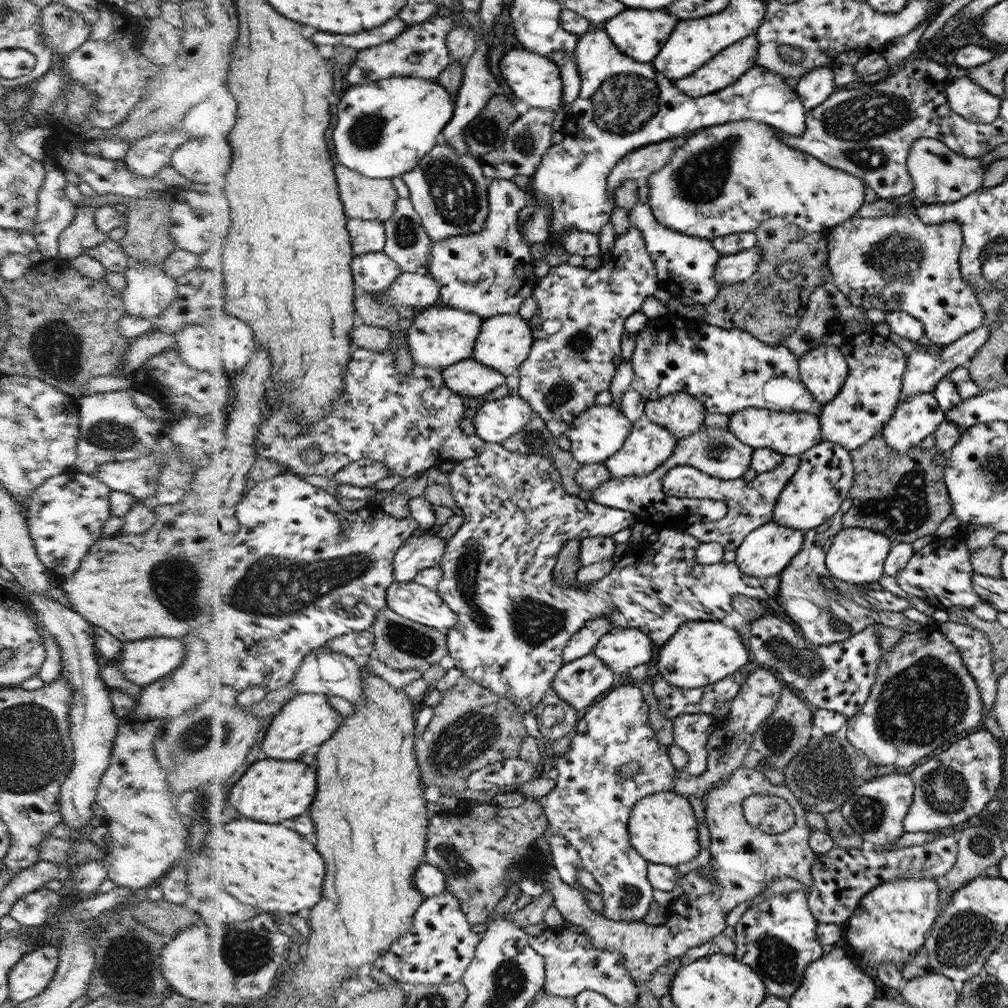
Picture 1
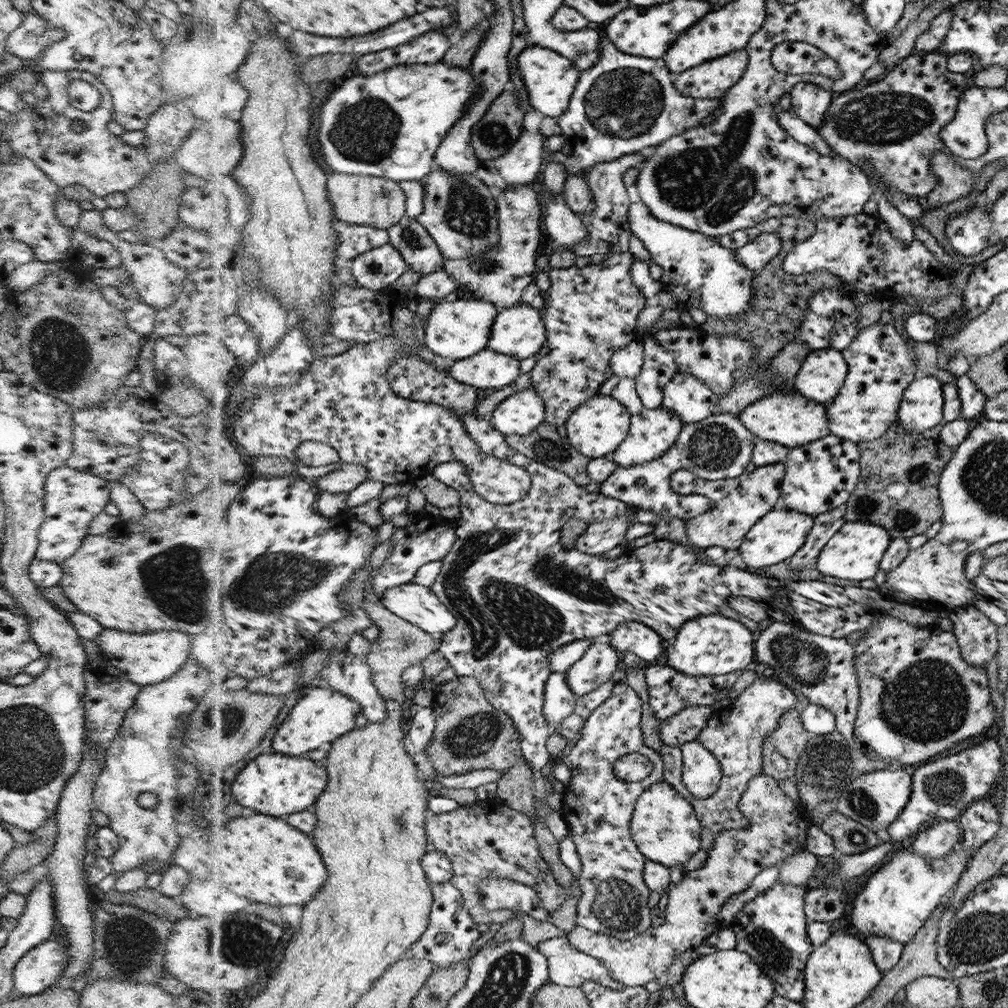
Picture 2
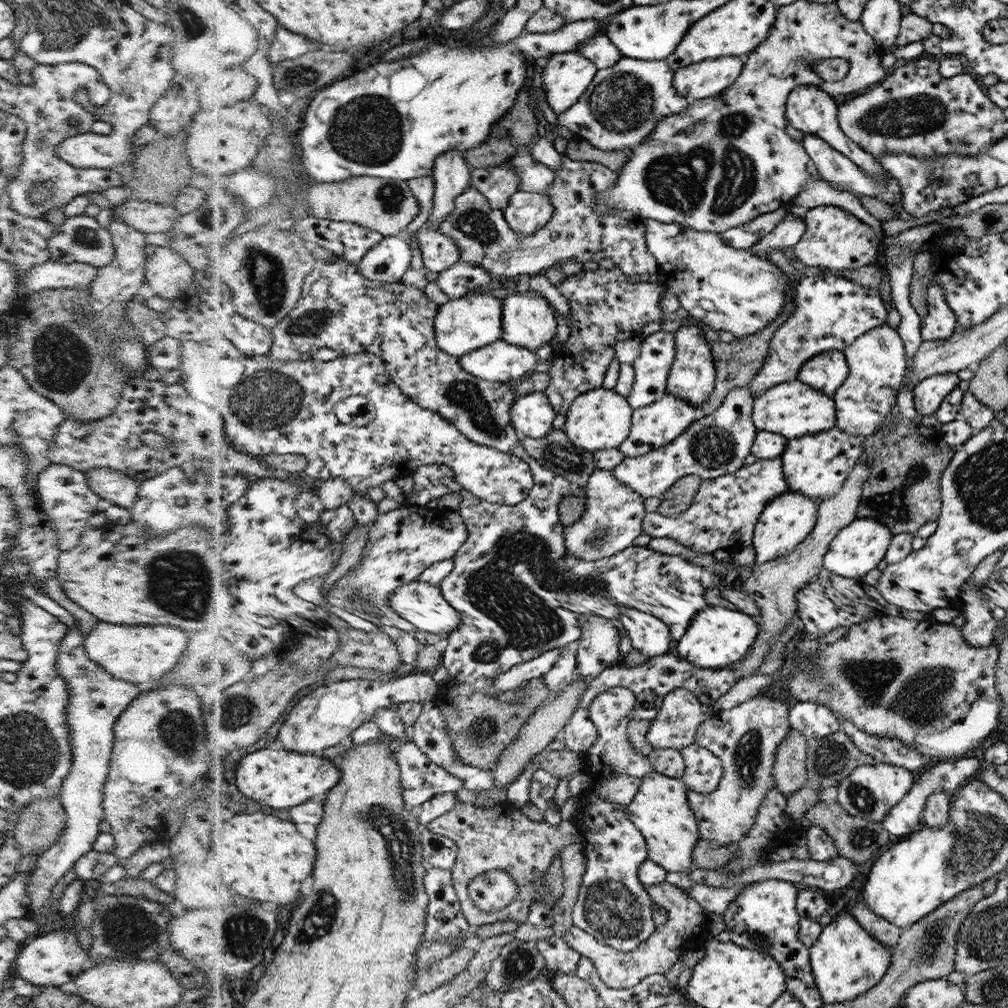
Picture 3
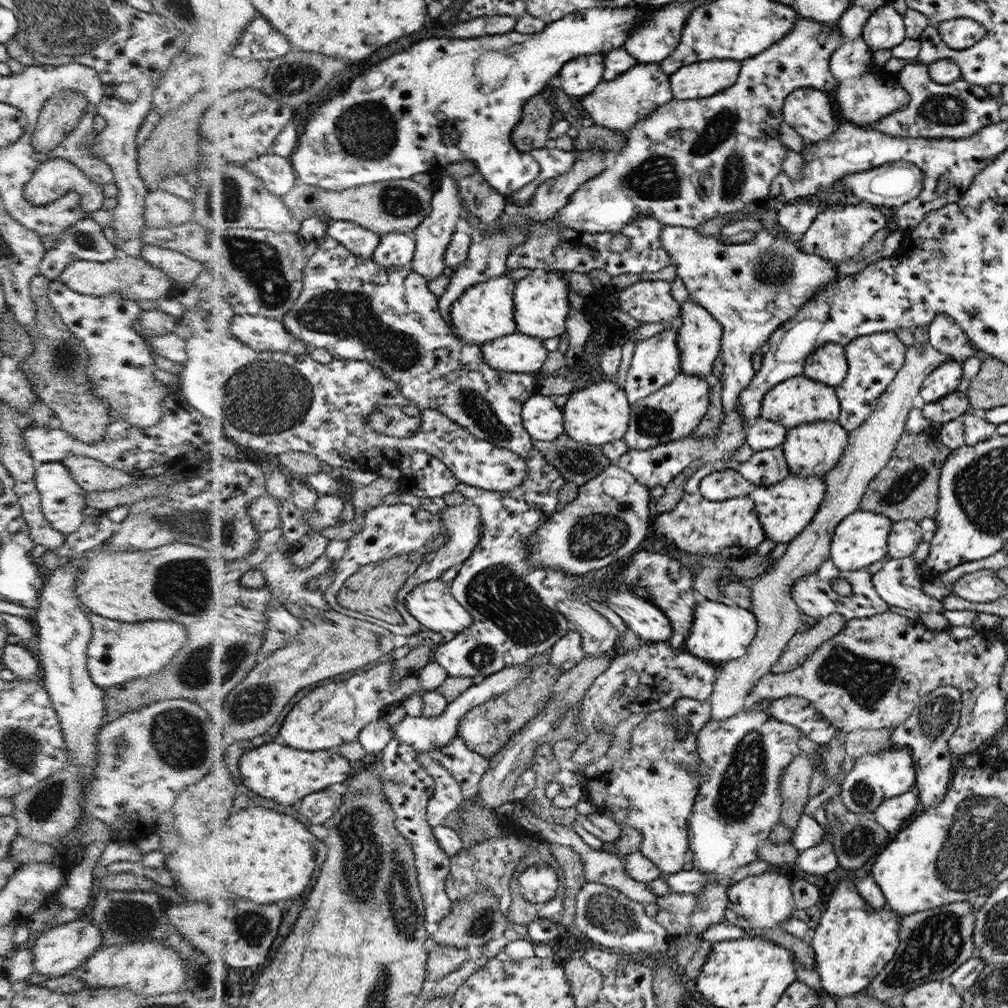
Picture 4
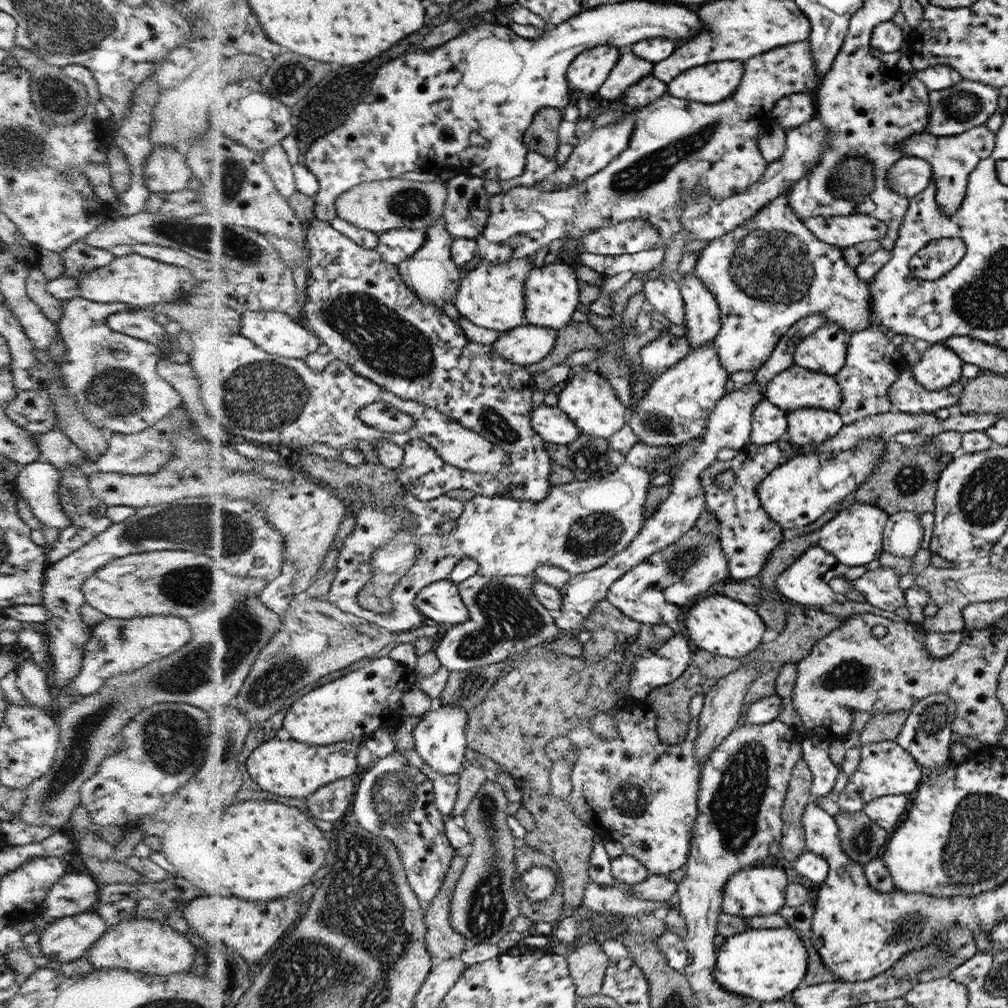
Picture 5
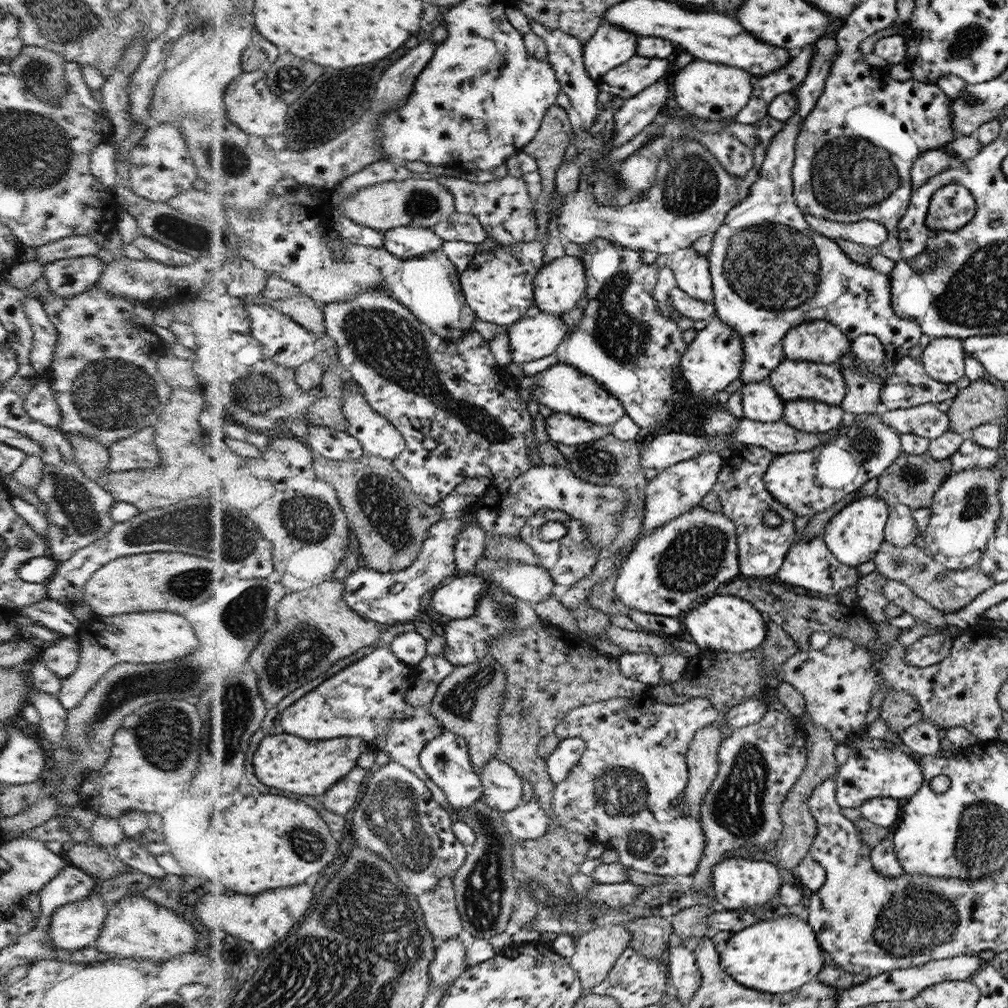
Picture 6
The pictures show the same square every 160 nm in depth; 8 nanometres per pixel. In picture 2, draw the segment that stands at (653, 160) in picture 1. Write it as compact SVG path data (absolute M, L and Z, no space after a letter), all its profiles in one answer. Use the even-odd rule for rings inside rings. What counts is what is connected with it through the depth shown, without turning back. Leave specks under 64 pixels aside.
M646 150L646 154L630 154L625 157L616 159L616 161L604 162L599 165L594 165L592 168L585 170L585 177L588 181L588 186L591 187L592 198L595 202L595 207L592 213L588 215L580 215L584 224L584 228L588 228L589 238L585 238L576 246L573 246L572 252L577 256L594 256L594 254L619 254L628 251L628 239L633 232L630 229L628 214L630 213L630 200L626 193L626 186L623 183L624 173L629 168L638 168L646 161L646 157L652 150Z

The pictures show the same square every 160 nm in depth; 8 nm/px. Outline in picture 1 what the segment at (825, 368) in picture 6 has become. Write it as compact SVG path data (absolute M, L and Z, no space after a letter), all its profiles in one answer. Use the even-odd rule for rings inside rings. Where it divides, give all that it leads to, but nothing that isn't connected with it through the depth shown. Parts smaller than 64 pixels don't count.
M766 408L740 410L729 415L727 429L744 444L756 448L779 451L784 456L800 455L823 440L818 415L809 412L778 412Z

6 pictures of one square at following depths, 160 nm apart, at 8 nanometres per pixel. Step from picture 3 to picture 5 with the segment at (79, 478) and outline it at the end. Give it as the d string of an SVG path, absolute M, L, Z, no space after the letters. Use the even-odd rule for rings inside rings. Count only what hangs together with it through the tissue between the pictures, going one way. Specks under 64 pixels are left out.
M38 460L20 467L13 484L38 520L45 526L62 529L70 526L71 522L59 503L59 480L59 469Z

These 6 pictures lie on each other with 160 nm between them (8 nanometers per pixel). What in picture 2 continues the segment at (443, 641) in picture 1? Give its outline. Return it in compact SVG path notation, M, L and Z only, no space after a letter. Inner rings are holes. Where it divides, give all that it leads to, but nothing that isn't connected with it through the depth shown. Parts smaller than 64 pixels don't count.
M392 538L387 539L385 542L380 543L374 549L371 556L371 572L369 578L364 582L365 592L363 593L365 612L371 617L372 622L376 627L381 630L381 635L378 640L372 644L372 649L366 657L366 661L373 667L373 679L379 692L384 698L395 700L403 699L404 684L403 674L410 666L422 665L423 662L432 656L437 650L440 649L441 637L434 636L401 618L399 614L392 612L388 607L383 604L380 596L376 596L376 592L372 589L370 578L374 576L374 572L378 571L384 565L384 562L390 558L390 554L394 548L392 547Z

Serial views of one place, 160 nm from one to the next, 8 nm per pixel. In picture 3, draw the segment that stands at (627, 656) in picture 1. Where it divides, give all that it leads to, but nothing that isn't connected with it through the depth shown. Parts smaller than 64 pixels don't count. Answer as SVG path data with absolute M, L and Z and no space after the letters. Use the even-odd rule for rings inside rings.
M623 608L617 625L622 631L626 631L631 646L649 657L666 654L666 650L670 648L670 628L652 614Z

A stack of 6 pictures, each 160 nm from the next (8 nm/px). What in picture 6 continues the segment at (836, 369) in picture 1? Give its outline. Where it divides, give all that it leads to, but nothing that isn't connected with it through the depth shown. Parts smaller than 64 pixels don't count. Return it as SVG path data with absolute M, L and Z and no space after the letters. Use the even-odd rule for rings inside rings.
M827 320L806 321L795 326L787 332L782 343L785 359L826 363L832 366L838 366L844 354L851 350L851 340L840 330L839 326Z

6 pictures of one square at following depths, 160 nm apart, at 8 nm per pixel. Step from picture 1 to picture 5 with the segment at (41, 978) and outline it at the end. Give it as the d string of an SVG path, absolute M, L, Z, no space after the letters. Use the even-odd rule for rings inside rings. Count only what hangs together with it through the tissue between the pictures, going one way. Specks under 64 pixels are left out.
M92 908L90 911L86 910L80 914L50 919L40 934L39 945L45 957L49 960L58 960L60 964L64 964L87 955L93 943L108 929L109 926L106 921Z

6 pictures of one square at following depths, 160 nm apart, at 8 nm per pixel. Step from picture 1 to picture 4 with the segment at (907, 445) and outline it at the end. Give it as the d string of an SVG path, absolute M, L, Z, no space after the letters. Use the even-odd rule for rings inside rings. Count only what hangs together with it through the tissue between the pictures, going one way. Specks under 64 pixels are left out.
M954 360L947 361L946 363L942 363L938 369L934 372L930 373L923 380L923 388L919 390L920 396L922 396L922 400L924 400L925 404L929 402L938 401L942 397L946 397L947 394L954 393L958 384L963 378L963 364L960 362L956 362Z

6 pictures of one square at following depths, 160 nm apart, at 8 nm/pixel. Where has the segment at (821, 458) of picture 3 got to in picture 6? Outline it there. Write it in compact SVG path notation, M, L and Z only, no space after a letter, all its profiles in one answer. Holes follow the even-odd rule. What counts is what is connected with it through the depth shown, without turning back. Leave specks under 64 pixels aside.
M812 398L788 399L782 420L806 433L827 433L838 429L844 422L843 407L818 402Z

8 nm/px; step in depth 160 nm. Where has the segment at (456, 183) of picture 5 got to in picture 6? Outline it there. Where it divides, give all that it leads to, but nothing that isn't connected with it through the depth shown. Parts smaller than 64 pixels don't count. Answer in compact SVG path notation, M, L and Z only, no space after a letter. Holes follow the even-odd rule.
M456 212L451 219L433 228L445 241L471 242L478 245L488 238L487 230L474 215Z

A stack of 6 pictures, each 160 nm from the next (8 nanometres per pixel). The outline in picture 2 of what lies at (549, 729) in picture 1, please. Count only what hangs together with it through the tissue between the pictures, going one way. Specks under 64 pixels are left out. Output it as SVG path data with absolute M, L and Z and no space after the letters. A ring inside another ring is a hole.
M558 670L551 673L544 693L544 717L556 728L568 718L574 710L575 695L566 684L566 675Z

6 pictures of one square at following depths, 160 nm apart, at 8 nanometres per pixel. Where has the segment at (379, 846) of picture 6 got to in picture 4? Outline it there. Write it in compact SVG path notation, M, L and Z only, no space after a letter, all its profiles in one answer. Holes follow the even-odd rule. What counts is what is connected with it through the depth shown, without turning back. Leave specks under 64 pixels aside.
M398 738L383 750L383 761L376 770L383 776L385 791L397 814L397 827L412 842L419 867L420 886L423 889L425 913L428 922L441 922L453 913L455 901L447 891L447 882L453 867L452 856L440 847L440 839L436 839L435 827L428 818L429 804L437 791L437 780L423 765L423 753L413 744Z

